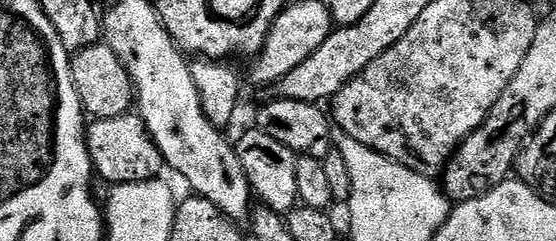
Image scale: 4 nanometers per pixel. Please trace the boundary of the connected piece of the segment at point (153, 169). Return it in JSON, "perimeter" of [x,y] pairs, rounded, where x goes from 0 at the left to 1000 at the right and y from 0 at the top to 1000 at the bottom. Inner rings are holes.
{"perimeter":[[[232,469],[160,506],[155,527],[155,573],[171,722],[203,768],[254,759],[264,743],[282,739],[290,722],[288,693],[297,689],[284,602],[243,473]]]}

